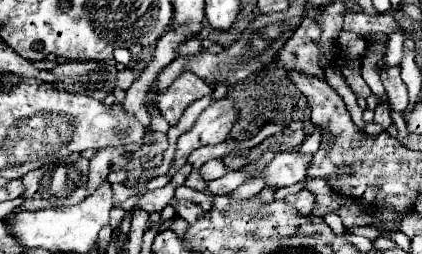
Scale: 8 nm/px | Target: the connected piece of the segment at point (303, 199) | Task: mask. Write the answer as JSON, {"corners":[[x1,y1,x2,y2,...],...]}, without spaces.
{"corners":[[300,190,296,194,288,194,284,200,290,202,300,214,310,214,312,206,314,206,314,196,308,190]]}

